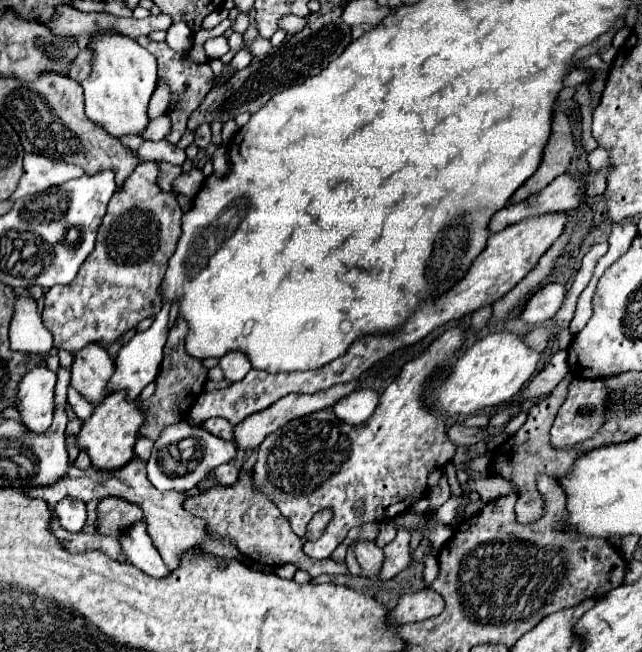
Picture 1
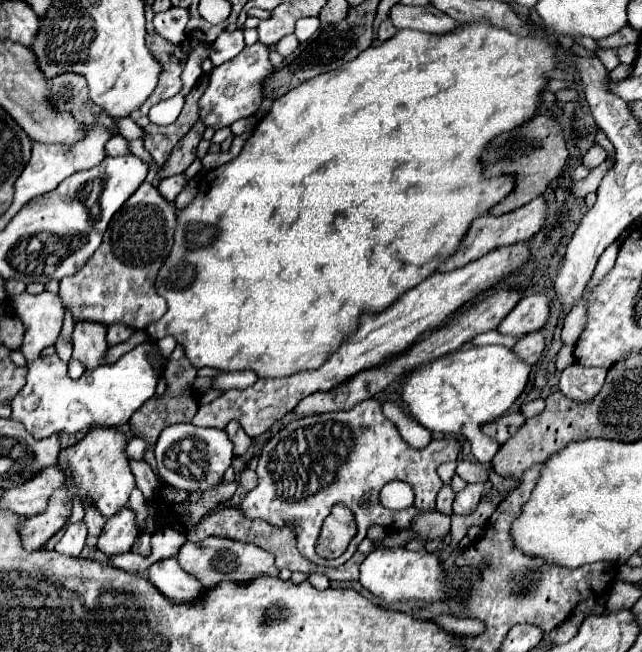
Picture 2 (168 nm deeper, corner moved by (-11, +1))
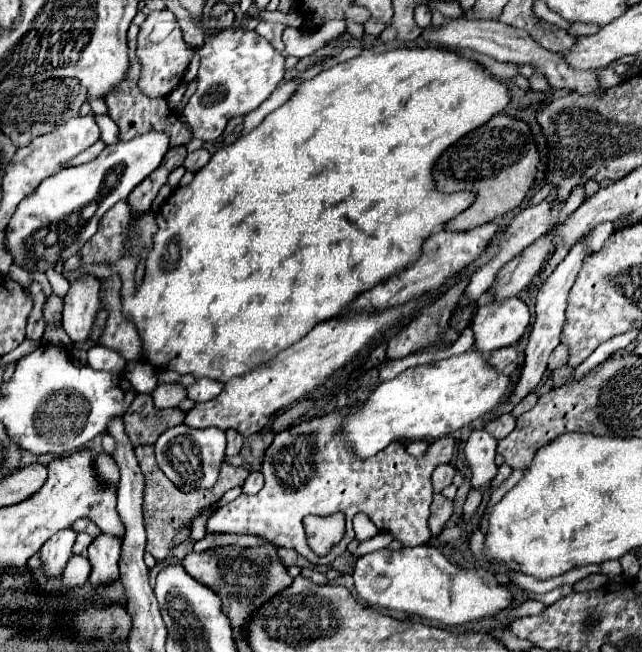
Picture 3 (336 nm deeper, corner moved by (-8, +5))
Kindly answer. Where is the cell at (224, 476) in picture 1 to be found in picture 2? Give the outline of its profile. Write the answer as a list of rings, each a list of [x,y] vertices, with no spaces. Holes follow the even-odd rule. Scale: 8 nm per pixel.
[[[245,469],[245,471],[241,473],[241,477],[239,477],[239,483],[241,483],[247,491],[255,489],[255,487],[257,487],[257,473],[255,473],[253,469]]]

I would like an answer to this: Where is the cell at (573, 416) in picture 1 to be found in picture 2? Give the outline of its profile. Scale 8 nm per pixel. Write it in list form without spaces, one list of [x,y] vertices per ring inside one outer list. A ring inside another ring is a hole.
[[[573,363],[561,373],[559,389],[563,395],[575,401],[587,401],[603,387],[605,373],[605,367],[583,367],[579,363]]]

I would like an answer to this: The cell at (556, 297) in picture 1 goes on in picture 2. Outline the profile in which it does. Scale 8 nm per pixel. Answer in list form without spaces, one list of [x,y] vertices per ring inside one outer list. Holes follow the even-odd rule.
[[[533,293],[523,297],[515,309],[499,323],[497,331],[503,335],[523,337],[527,333],[539,331],[549,317],[549,297],[545,293]]]

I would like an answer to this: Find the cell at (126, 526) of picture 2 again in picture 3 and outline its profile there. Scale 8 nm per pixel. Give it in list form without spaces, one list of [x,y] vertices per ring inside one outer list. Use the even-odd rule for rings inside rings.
[[[98,535],[88,547],[88,559],[92,563],[90,581],[92,583],[110,583],[118,579],[118,559],[120,559],[122,539],[114,535]]]

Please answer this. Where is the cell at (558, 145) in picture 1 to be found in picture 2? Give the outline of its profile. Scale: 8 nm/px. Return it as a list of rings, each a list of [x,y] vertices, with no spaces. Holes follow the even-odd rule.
[[[537,115],[535,119],[529,119],[527,123],[497,135],[491,143],[481,153],[481,163],[483,163],[483,175],[485,177],[495,177],[495,175],[515,175],[515,189],[495,207],[491,207],[487,213],[489,215],[503,215],[509,213],[531,199],[539,197],[547,185],[557,179],[567,163],[567,145],[563,139],[563,129],[555,119],[547,119],[545,115]]]

